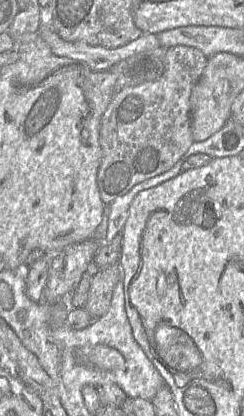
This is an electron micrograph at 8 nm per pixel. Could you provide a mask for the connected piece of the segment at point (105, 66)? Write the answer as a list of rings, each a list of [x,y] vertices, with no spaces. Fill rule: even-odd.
[[[44,17],[38,33],[55,55],[73,59],[92,71],[109,70],[122,60],[161,46],[157,34],[153,33],[143,33],[136,40],[117,48],[93,46],[84,41],[70,42],[61,38],[44,20]]]

